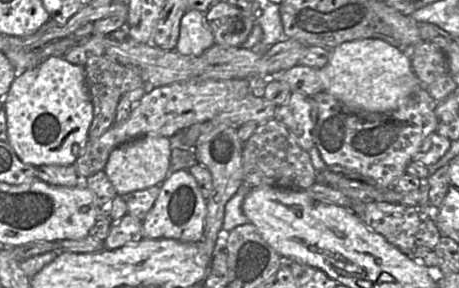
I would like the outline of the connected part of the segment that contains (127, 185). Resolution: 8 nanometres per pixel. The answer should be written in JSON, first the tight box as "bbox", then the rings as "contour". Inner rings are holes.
{"bbox":[104,135,170,195],"contour":[[[146,135],[135,138],[114,148],[104,167],[117,195],[160,186],[170,173],[170,140],[167,137]]]}

